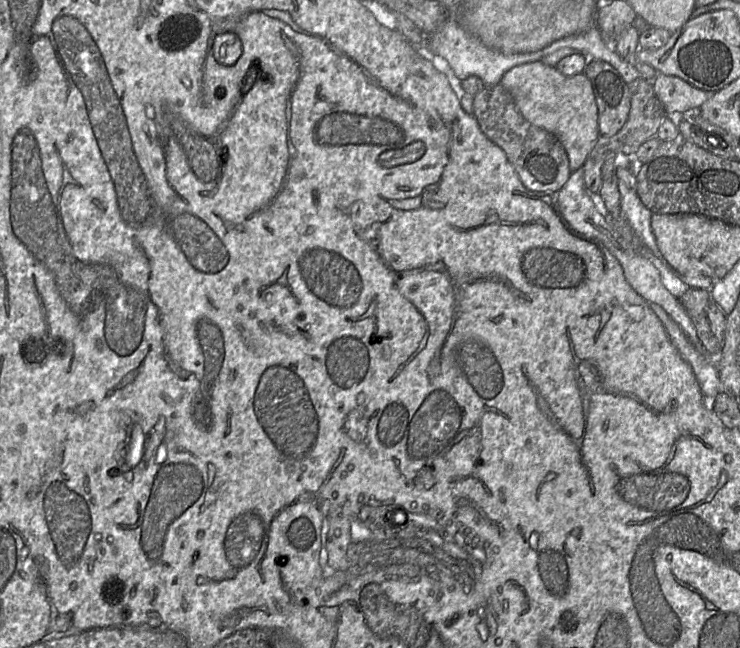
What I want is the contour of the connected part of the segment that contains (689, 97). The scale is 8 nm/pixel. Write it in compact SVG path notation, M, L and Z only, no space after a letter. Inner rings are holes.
M657 71L653 88L667 114L699 108L716 93L697 88L677 76L657 75Z

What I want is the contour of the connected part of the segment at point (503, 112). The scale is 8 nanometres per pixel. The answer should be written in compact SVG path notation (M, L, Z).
M499 83L485 86L473 98L473 116L482 132L505 153L522 184L533 192L559 192L568 181L569 159L553 134L528 122L517 110L511 94Z

